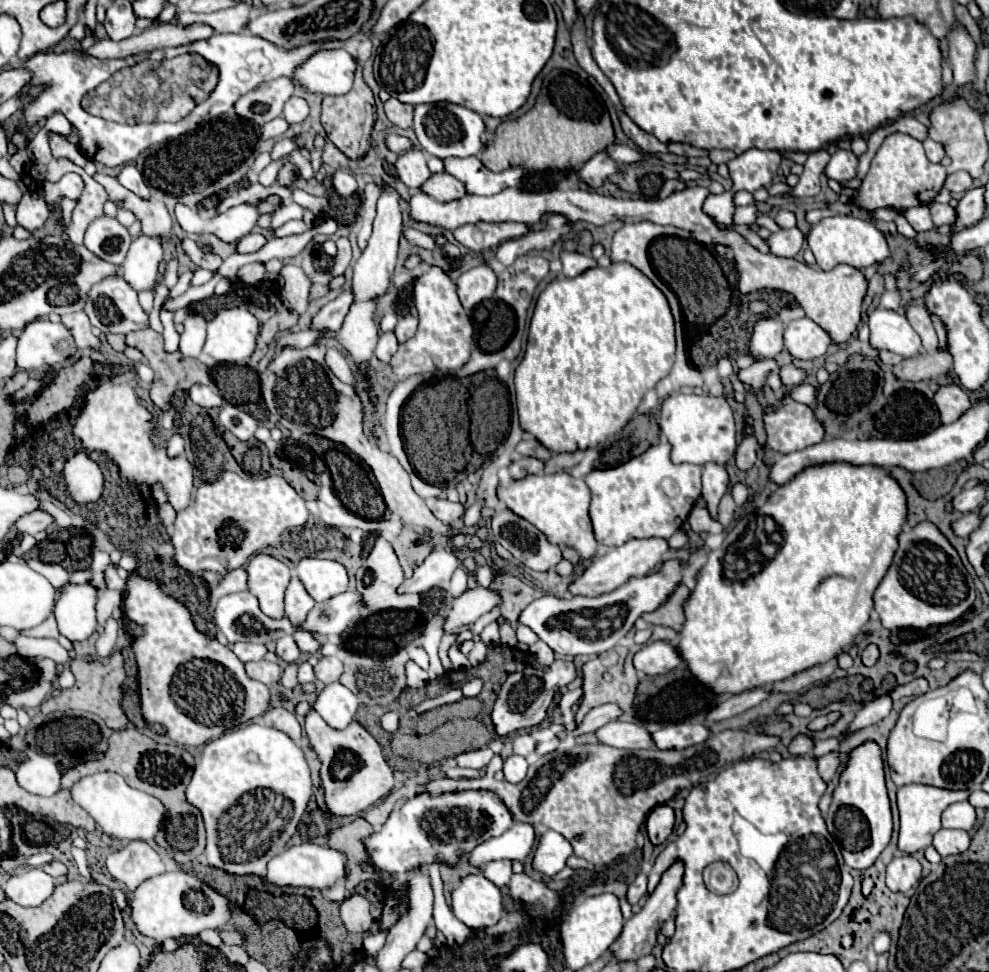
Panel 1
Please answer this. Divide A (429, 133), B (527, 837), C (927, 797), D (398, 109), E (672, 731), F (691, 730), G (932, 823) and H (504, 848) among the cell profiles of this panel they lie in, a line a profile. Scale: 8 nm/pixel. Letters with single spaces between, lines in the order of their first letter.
A
B H
C G
D
E F

